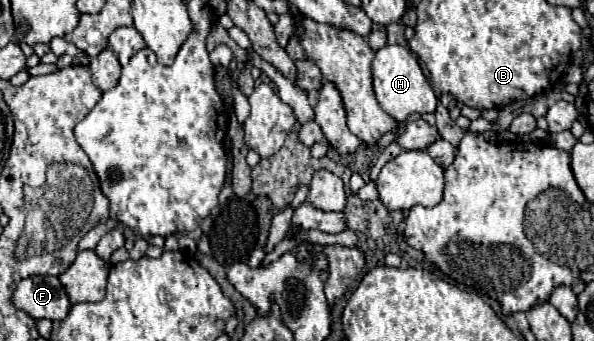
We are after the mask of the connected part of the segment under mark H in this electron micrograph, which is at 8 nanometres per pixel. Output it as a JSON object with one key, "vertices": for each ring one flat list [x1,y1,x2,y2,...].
{"vertices":[[386,44,384,48,380,48,372,62,372,76,374,76,374,92,376,92,378,104,396,122,404,122,410,114,426,114,426,112,436,110,438,98,436,98,432,86,428,84,426,76,422,74,418,58,404,46]]}

